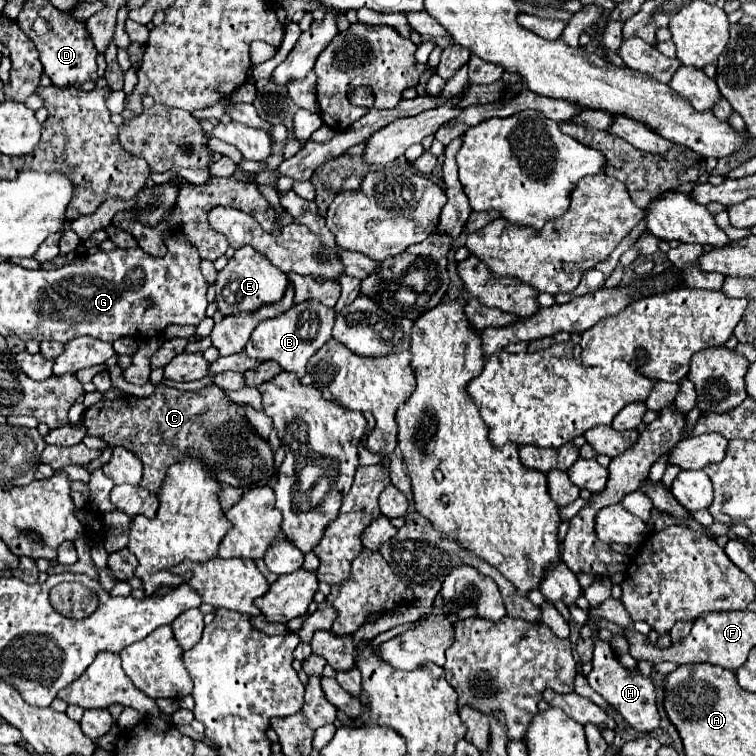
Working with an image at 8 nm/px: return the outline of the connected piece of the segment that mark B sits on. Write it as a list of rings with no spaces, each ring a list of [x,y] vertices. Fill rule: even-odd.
[[[305,300],[305,302],[295,304],[293,308],[289,308],[285,314],[261,322],[253,330],[245,350],[247,350],[249,358],[255,358],[259,362],[277,360],[283,366],[283,370],[295,372],[297,378],[303,378],[309,358],[323,344],[327,344],[331,340],[333,322],[335,322],[335,312],[331,308],[323,306],[319,300]]]

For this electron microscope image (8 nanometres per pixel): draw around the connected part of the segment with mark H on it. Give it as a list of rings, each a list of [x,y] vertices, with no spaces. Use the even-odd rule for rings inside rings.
[[[591,616],[589,618],[589,628],[591,628],[591,638],[593,638],[593,644],[595,644],[595,656],[593,656],[593,670],[589,672],[587,680],[591,684],[591,688],[595,692],[599,692],[627,722],[629,726],[639,732],[639,734],[649,734],[653,732],[659,722],[661,722],[661,716],[659,716],[659,710],[657,710],[657,684],[653,682],[651,676],[643,676],[641,672],[631,672],[629,668],[625,668],[617,654],[613,652],[611,644],[607,640],[601,640],[597,634],[599,634],[599,622],[601,618],[597,616]]]

